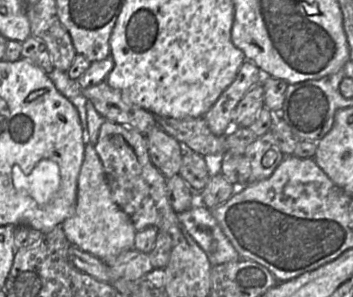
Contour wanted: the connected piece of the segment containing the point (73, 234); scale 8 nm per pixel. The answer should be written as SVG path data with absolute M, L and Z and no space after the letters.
M88 143L85 146L84 160L78 178L77 204L75 213L67 218L61 227L71 245L108 263L114 260L122 252L134 249L137 230L130 217L113 200L109 184L107 182L102 161L94 147Z

